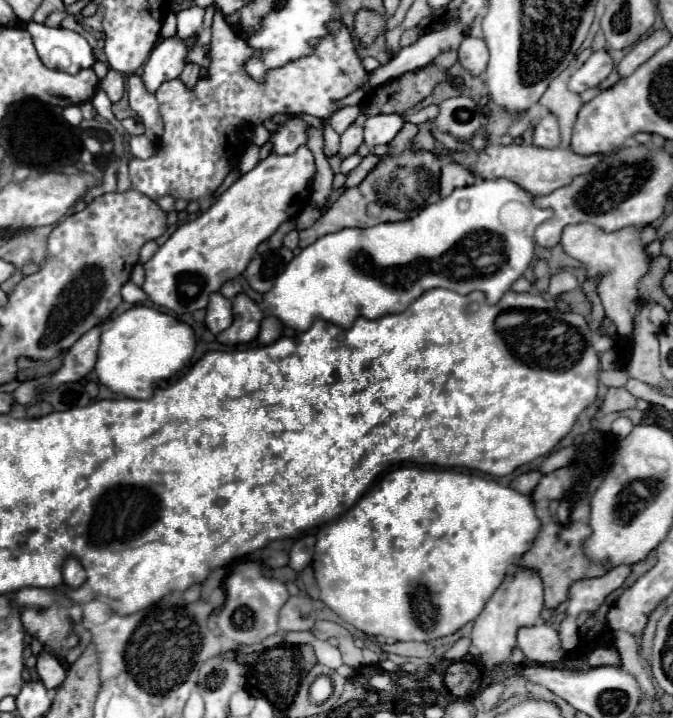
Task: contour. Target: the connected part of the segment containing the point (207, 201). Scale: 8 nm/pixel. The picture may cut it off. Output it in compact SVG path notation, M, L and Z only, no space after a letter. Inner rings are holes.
M220 11L214 13L214 21L212 21L212 43L210 43L210 67L208 73L204 77L200 77L196 81L196 85L192 89L188 89L180 79L172 79L166 81L164 85L160 85L158 93L158 103L160 103L160 113L162 113L162 121L164 121L164 132L160 137L160 143L156 146L156 153L148 159L132 159L130 161L130 189L144 193L150 199L158 199L164 195L172 195L174 199L186 199L186 201L196 201L200 204L201 211L206 211L212 203L214 203L214 193L216 189L222 185L224 177L230 173L232 165L230 165L230 137L234 131L234 143L236 143L236 151L238 155L242 153L242 149L248 145L246 137L244 137L244 129L248 125L248 129L252 129L254 125L260 125L264 121L270 121L274 115L286 113L286 115L296 115L296 113L308 113L314 115L318 119L328 119L338 107L336 103L342 101L344 97L348 97L350 93L354 93L356 89L360 89L360 85L364 85L370 79L370 71L364 69L362 59L358 57L354 43L352 43L352 35L350 29L338 19L330 21L326 25L328 35L326 37L318 37L312 39L310 45L314 47L314 51L306 57L294 59L282 67L270 69L266 73L266 81L254 81L246 71L244 65L250 57L254 57L258 51L254 47L250 47L224 19L224 15Z

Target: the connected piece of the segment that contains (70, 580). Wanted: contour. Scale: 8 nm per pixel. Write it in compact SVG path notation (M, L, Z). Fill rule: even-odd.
M70 557L64 563L62 575L64 575L64 583L66 585L82 585L86 581L86 571L84 571L84 567L74 557Z

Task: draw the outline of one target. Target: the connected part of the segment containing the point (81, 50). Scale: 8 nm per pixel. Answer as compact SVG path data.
M30 21L26 25L34 39L36 51L48 69L76 75L82 69L90 69L96 63L90 43L70 29L52 29L42 23Z

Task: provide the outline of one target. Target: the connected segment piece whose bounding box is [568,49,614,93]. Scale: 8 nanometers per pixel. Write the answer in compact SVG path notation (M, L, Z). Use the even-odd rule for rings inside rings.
M598 49L590 55L590 59L570 77L568 89L574 93L582 93L590 87L598 87L614 69L612 57L606 49Z

